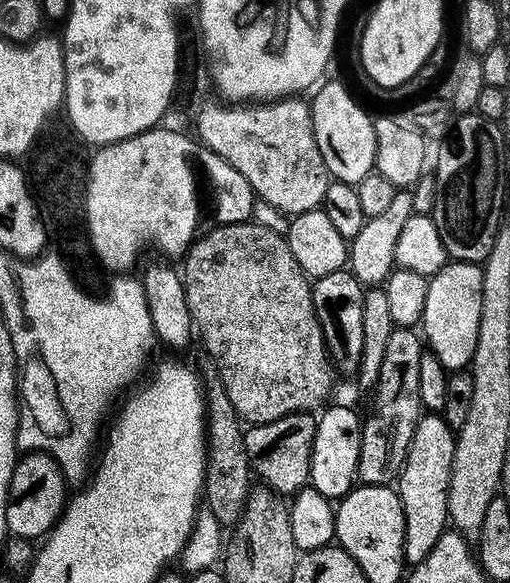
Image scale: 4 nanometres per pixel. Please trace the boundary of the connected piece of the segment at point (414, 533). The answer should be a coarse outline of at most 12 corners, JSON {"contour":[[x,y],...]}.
{"contour":[[421,413],[398,479],[405,563],[449,529],[456,430]]}

